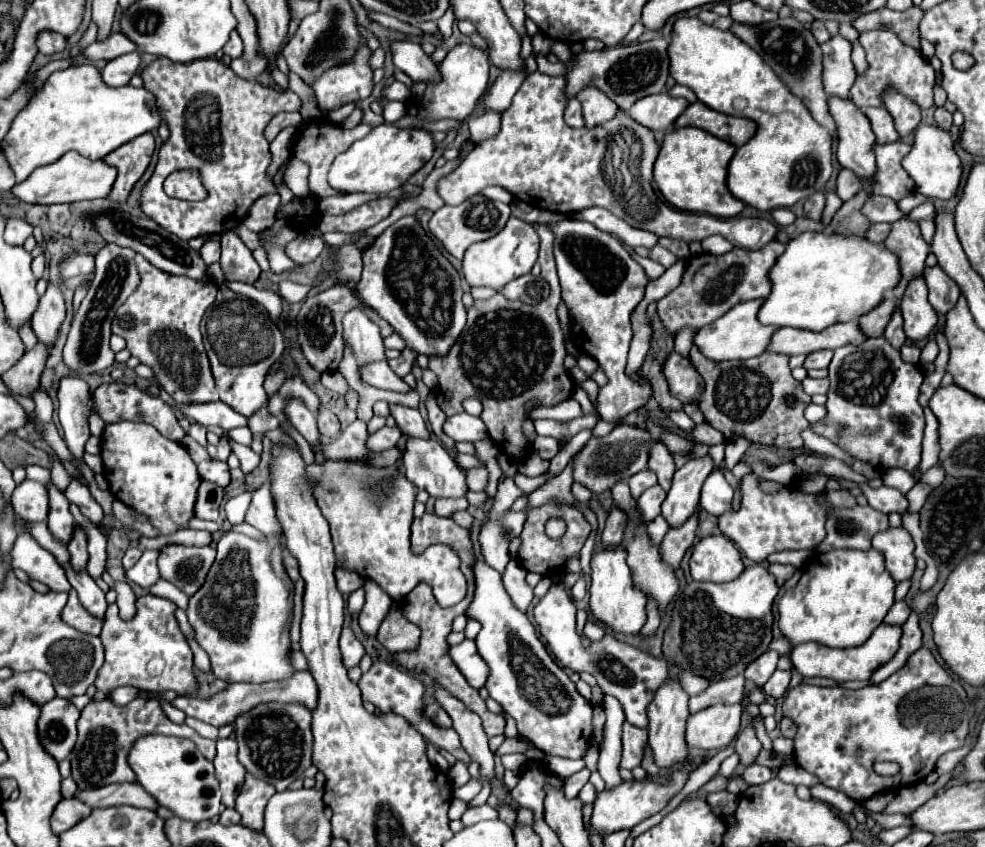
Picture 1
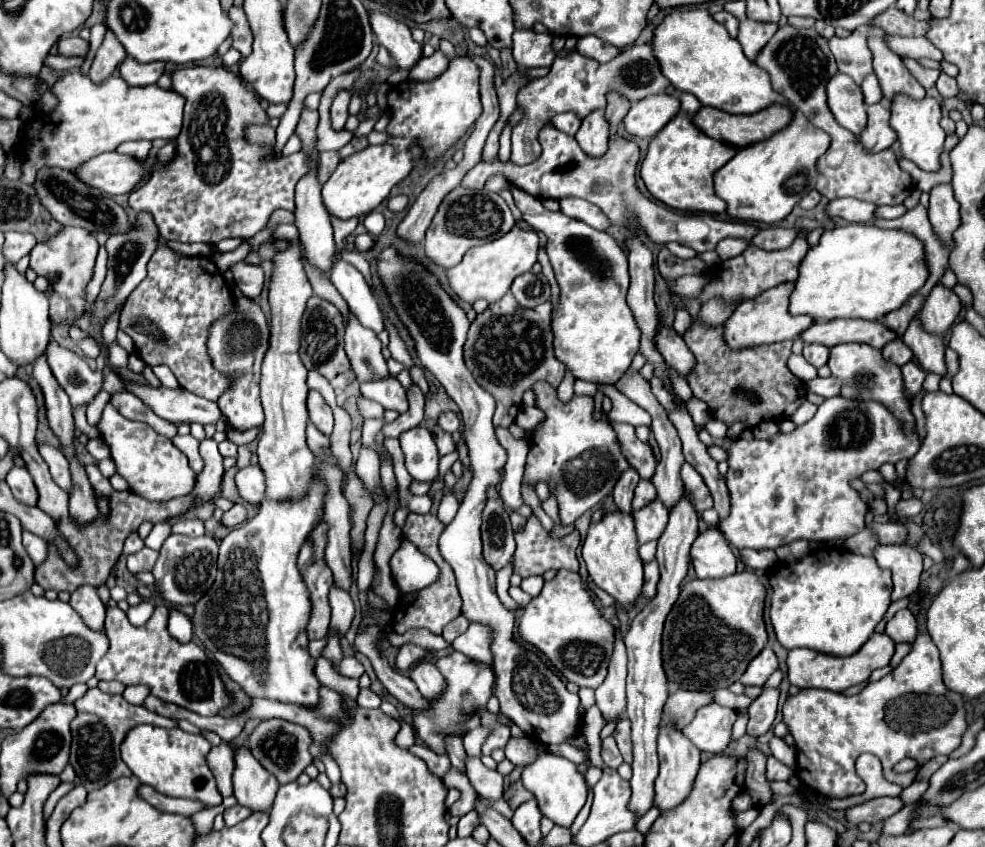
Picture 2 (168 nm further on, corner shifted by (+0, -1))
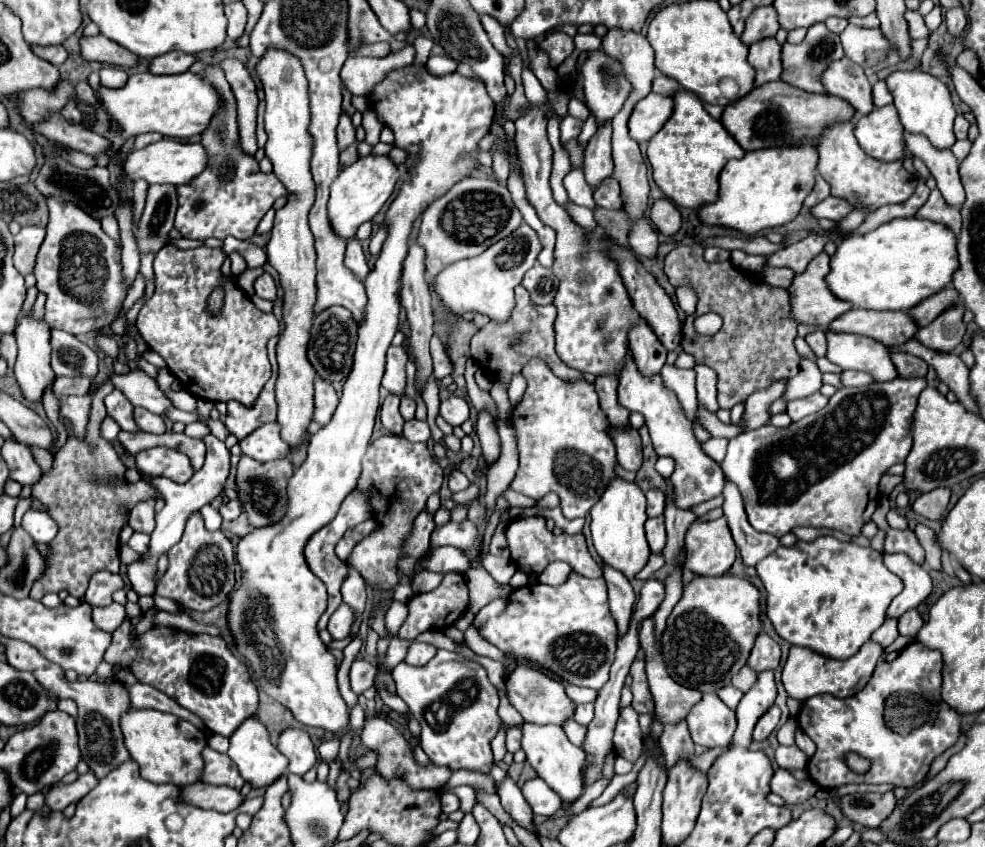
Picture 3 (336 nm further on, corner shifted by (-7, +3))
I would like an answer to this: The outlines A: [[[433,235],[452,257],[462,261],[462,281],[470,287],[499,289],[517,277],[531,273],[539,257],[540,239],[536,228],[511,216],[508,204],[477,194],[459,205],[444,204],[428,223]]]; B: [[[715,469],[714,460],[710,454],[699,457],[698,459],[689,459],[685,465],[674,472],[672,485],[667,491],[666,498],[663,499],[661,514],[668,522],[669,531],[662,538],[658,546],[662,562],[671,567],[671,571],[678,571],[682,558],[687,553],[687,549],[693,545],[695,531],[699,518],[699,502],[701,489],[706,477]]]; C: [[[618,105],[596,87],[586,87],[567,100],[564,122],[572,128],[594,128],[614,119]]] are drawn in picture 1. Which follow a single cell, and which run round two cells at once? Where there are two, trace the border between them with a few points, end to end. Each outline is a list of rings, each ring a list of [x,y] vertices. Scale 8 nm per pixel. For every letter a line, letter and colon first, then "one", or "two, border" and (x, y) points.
A: two, border (510, 215), (504, 226), (497, 233), (474, 242), (464, 252), (461, 259)
B: two, border (698, 510), (680, 526), (669, 530)
C: two, border (576, 97), (581, 106), (584, 127)

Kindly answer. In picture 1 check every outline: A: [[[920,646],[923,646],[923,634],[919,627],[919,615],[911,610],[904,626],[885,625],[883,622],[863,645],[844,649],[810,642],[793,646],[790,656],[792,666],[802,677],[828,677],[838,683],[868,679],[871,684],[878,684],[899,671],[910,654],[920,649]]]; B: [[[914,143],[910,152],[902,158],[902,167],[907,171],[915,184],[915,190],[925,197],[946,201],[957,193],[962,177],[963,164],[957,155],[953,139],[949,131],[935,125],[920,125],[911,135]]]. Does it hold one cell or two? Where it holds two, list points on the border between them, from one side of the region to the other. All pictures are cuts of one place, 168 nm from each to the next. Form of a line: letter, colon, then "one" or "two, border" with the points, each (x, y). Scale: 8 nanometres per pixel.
A: two, border (901, 626), (898, 648), (871, 675), (871, 679)
B: one

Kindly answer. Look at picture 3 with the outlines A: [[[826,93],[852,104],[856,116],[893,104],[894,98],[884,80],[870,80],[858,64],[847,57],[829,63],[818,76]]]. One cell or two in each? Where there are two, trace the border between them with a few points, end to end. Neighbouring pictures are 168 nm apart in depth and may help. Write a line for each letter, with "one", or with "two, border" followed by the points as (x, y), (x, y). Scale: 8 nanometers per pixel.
A: two, border (873, 80), (871, 83), (871, 97), (875, 107)

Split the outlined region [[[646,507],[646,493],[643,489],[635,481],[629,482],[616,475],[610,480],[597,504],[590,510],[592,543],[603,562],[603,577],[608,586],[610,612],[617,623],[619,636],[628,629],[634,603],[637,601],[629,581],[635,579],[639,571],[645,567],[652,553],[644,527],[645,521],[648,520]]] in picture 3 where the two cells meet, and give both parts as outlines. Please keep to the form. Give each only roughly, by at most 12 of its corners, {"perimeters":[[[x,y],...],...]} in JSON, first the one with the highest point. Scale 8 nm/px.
{"perimeters":[[[616,475],[590,510],[600,560],[635,579],[652,553],[646,493]],[[602,563],[618,635],[626,632],[636,594],[630,577]]]}

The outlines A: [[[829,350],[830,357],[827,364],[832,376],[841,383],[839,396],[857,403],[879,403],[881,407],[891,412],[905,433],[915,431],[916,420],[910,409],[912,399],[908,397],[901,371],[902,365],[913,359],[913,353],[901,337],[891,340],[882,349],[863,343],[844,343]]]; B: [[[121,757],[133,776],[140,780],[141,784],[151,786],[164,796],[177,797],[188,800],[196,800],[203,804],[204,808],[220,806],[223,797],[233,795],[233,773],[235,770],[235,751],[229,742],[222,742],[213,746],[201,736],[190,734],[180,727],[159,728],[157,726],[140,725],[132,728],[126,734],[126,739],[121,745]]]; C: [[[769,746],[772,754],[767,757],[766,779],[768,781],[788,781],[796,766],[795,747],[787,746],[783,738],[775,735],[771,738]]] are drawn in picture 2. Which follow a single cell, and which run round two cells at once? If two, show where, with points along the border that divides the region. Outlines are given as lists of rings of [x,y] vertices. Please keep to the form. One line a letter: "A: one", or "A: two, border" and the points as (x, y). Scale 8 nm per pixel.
A: two, border (881, 349), (880, 351), (886, 359), (901, 366)
B: two, border (213, 747), (208, 752), (206, 761), (217, 790), (222, 797)
C: two, border (771, 754), (775, 759), (793, 770)

